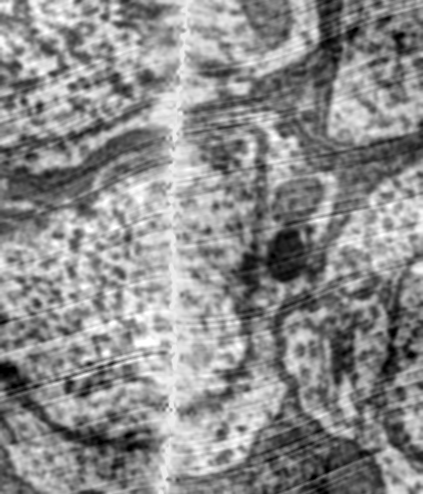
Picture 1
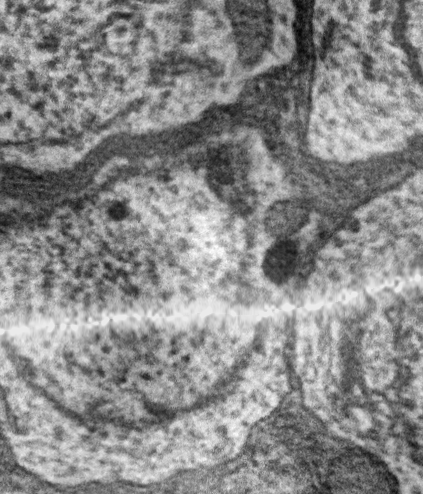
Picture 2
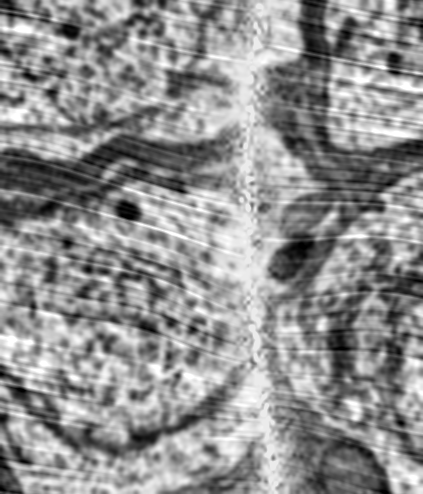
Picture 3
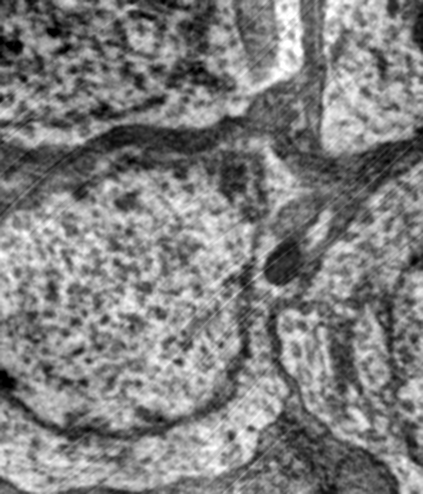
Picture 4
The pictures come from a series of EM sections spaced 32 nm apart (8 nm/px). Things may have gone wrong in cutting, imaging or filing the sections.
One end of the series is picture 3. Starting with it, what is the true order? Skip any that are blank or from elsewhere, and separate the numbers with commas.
3, 2, 4, 1

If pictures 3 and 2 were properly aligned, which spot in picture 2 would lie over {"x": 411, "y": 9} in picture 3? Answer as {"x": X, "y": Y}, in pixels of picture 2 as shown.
{"x": 383, "y": 12}

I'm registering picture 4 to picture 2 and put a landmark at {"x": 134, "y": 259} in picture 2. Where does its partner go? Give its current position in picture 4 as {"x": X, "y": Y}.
{"x": 146, "y": 255}

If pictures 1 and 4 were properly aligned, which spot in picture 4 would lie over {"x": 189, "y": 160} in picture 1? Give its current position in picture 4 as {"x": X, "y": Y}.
{"x": 198, "y": 184}

